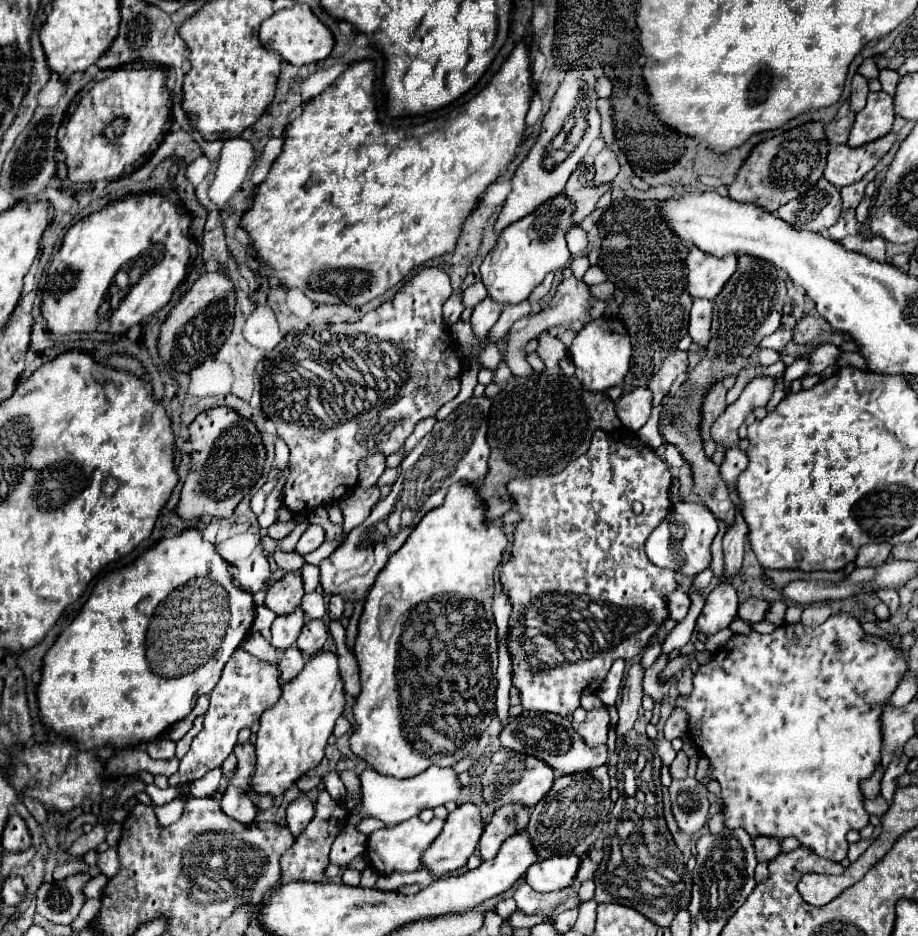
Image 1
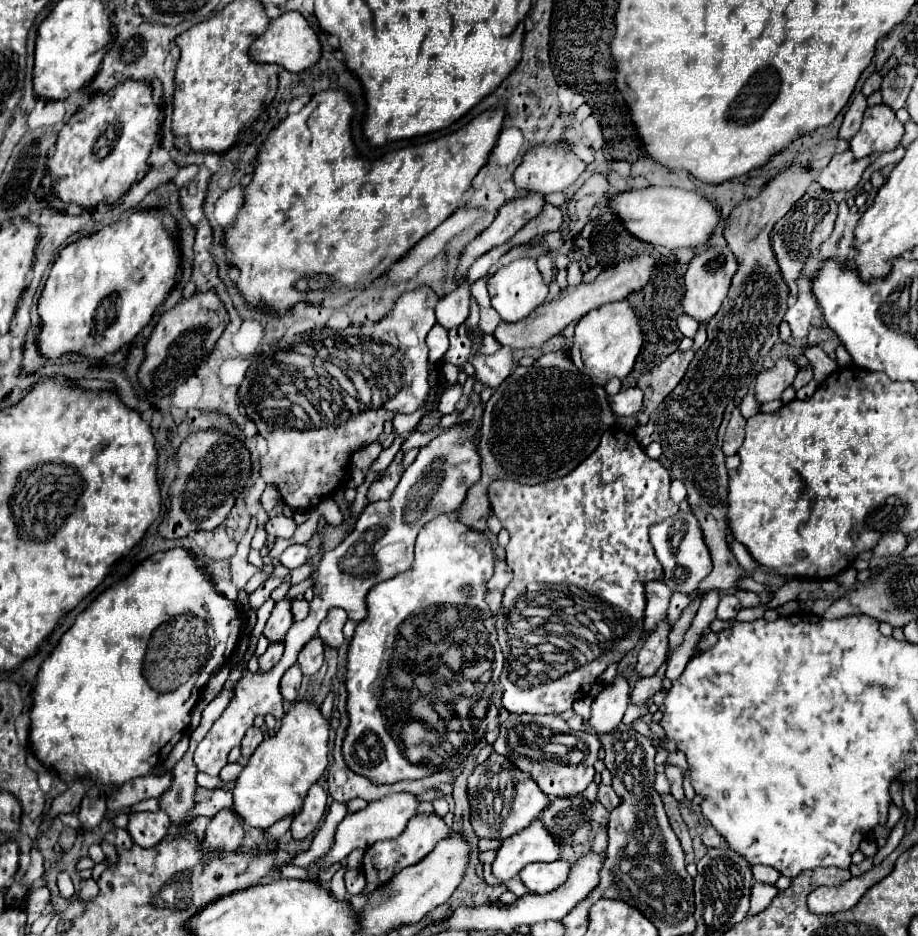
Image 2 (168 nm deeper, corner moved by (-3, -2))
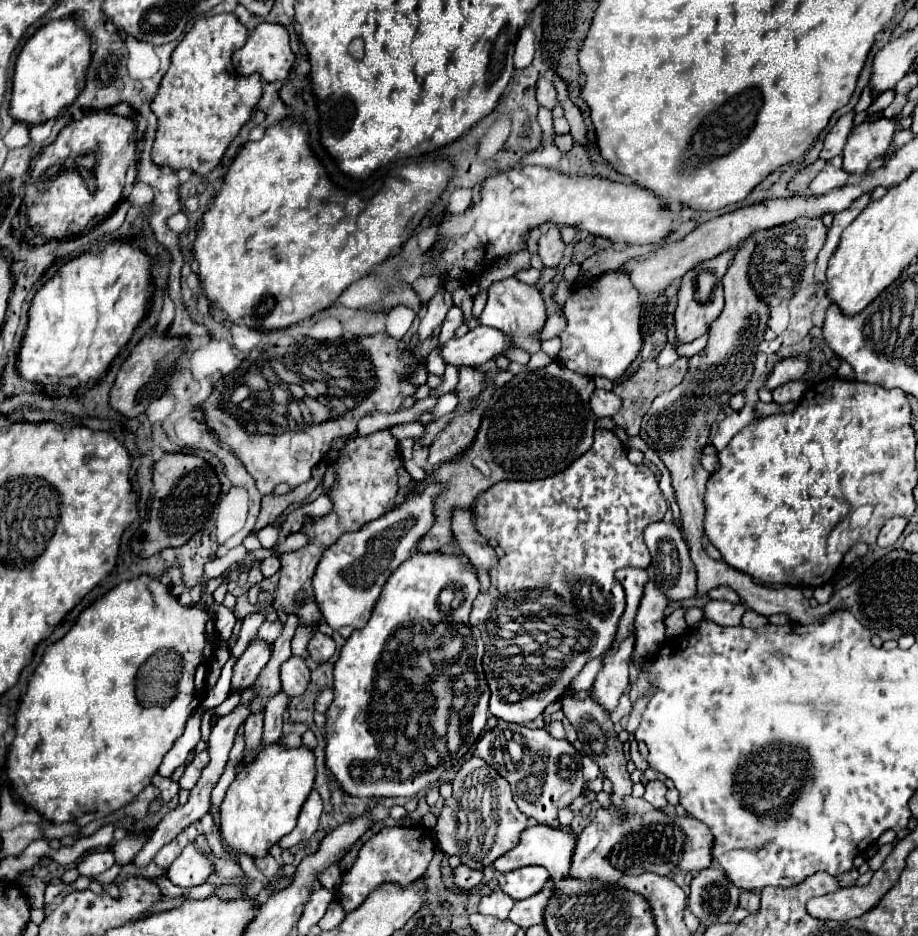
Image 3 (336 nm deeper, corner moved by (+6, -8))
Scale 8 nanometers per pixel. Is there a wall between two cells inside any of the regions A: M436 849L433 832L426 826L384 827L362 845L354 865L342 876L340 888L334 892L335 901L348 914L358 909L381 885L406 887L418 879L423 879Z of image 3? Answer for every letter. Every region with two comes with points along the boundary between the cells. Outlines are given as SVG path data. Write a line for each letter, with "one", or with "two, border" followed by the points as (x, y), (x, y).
A: one

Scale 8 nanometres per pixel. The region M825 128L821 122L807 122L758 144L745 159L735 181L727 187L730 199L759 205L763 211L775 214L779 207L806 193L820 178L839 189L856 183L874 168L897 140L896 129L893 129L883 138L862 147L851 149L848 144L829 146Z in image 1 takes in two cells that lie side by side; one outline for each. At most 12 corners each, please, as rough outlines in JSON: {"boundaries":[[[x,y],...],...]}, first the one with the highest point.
{"boundaries":[[[821,122],[758,144],[730,199],[775,214],[823,178]],[[896,129],[851,149],[829,146],[823,179],[841,189],[862,179],[896,141]]]}

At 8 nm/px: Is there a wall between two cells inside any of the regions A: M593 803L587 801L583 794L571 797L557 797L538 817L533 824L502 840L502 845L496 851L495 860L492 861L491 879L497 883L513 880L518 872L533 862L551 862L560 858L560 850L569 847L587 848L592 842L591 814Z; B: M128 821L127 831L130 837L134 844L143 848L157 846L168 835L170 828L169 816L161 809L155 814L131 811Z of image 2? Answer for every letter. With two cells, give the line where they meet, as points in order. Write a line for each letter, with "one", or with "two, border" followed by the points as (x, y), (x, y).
A: two, border (539, 819), (549, 834), (560, 849)
B: one

